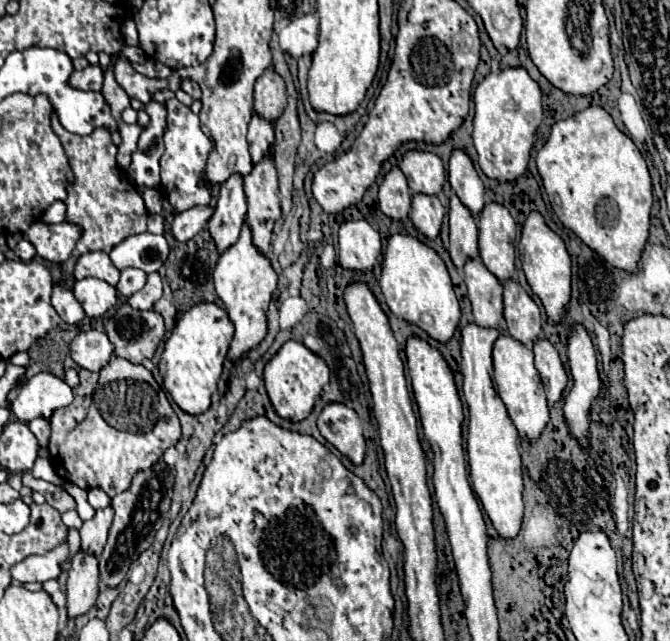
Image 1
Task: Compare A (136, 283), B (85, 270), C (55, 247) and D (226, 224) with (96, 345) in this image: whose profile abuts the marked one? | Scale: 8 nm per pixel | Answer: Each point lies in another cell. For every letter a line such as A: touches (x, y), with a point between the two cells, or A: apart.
A: apart
B: apart
C: apart
D: apart

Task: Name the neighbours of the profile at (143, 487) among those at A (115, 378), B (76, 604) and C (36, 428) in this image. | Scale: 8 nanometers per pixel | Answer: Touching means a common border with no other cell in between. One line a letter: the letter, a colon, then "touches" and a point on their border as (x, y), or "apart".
A: touches (135, 475)
B: touches (98, 569)
C: apart

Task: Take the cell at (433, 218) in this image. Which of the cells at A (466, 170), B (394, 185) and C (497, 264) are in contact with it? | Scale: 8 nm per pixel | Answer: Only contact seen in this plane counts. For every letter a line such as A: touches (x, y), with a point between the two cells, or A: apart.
A: apart
B: touches (410, 205)
C: apart

